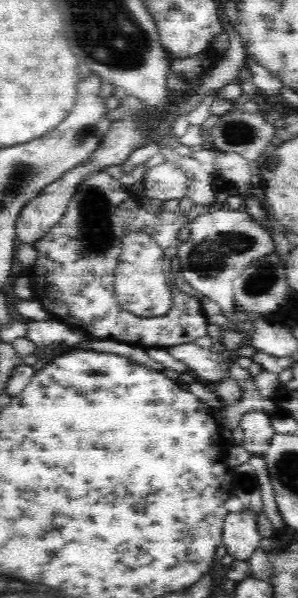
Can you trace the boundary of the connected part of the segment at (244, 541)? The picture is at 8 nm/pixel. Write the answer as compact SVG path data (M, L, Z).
M246 510L229 512L224 517L221 541L234 560L248 561L262 538L258 533L258 514Z

